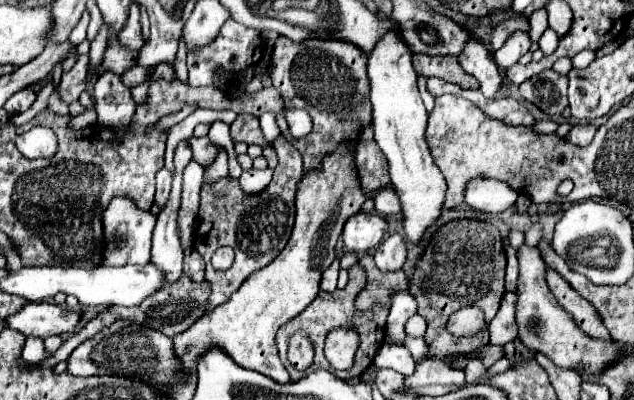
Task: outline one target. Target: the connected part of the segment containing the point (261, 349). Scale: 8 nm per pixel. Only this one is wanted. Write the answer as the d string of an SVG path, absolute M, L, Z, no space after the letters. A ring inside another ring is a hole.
M340 146L340 150L324 158L322 172L312 172L302 178L296 194L296 224L292 238L280 256L252 274L224 306L204 314L186 332L174 336L174 350L186 370L196 372L196 358L200 358L210 344L220 344L236 364L256 370L280 384L292 382L288 370L278 358L274 336L284 322L300 314L316 298L320 290L320 274L334 260L334 246L342 234L344 222L360 212L360 206L366 200L356 174L354 154L354 148Z

